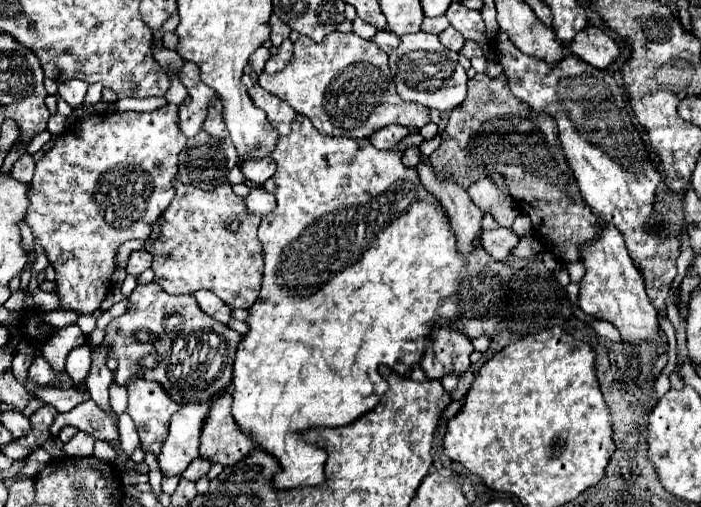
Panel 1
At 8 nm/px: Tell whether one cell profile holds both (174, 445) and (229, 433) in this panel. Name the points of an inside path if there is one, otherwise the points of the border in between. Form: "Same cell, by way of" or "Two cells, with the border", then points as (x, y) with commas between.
Two cells, with the border (199, 455), (203, 424), (206, 422), (215, 400), (224, 393)

